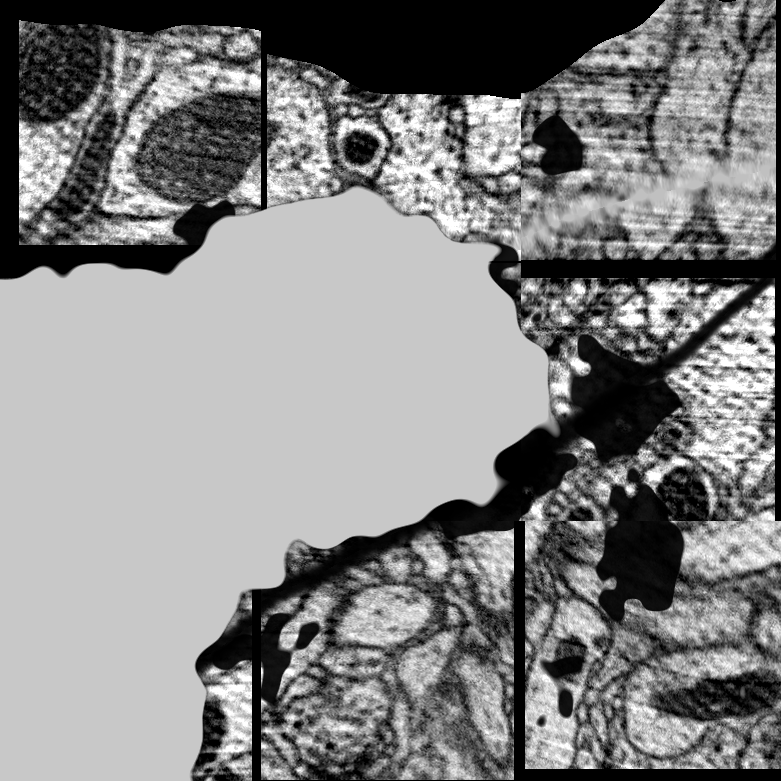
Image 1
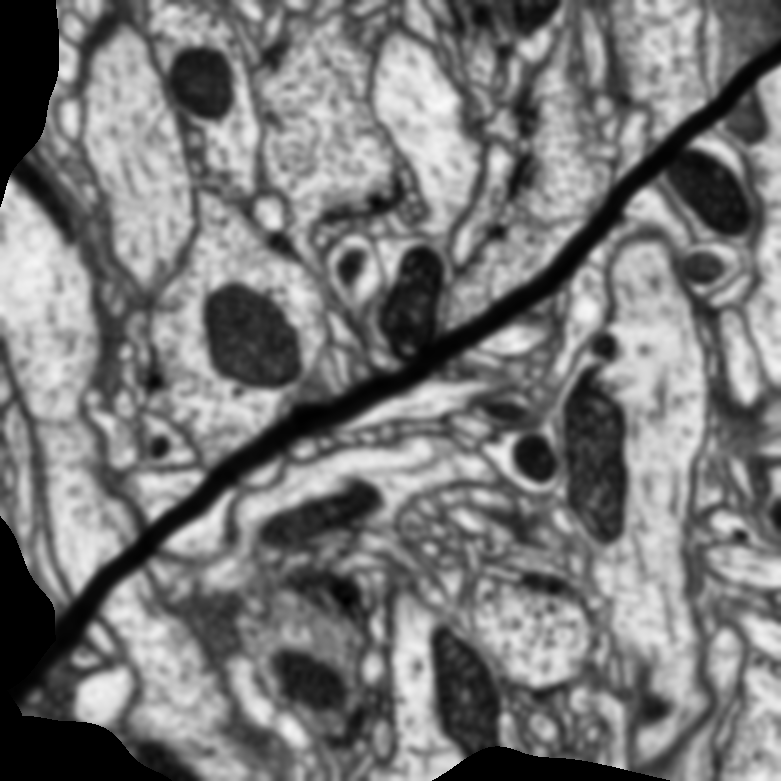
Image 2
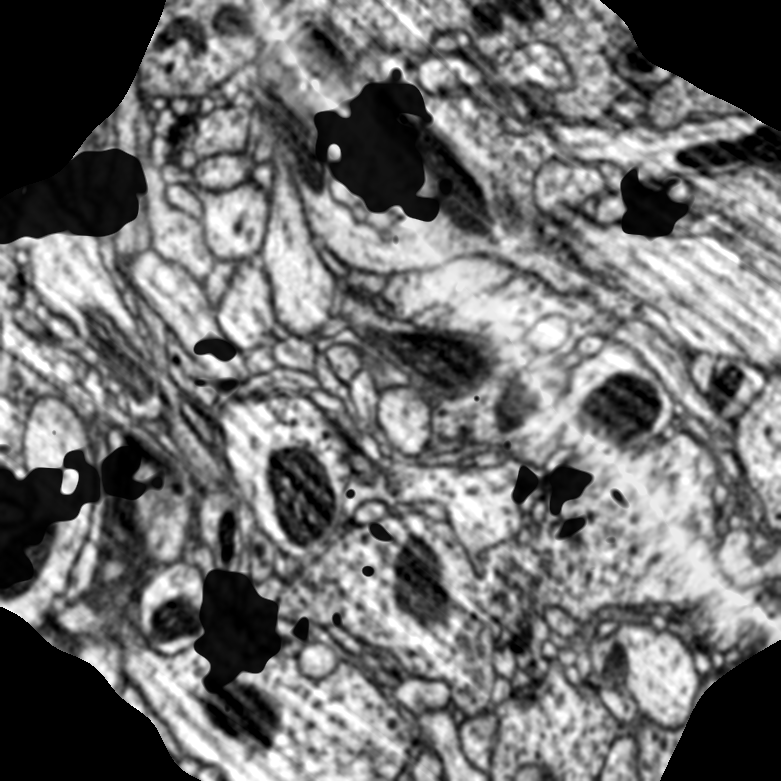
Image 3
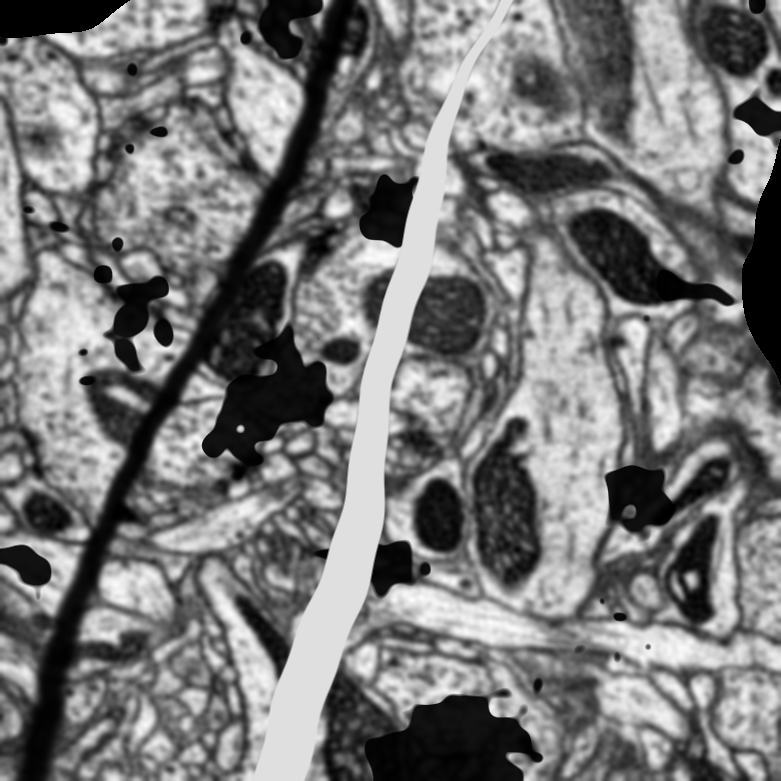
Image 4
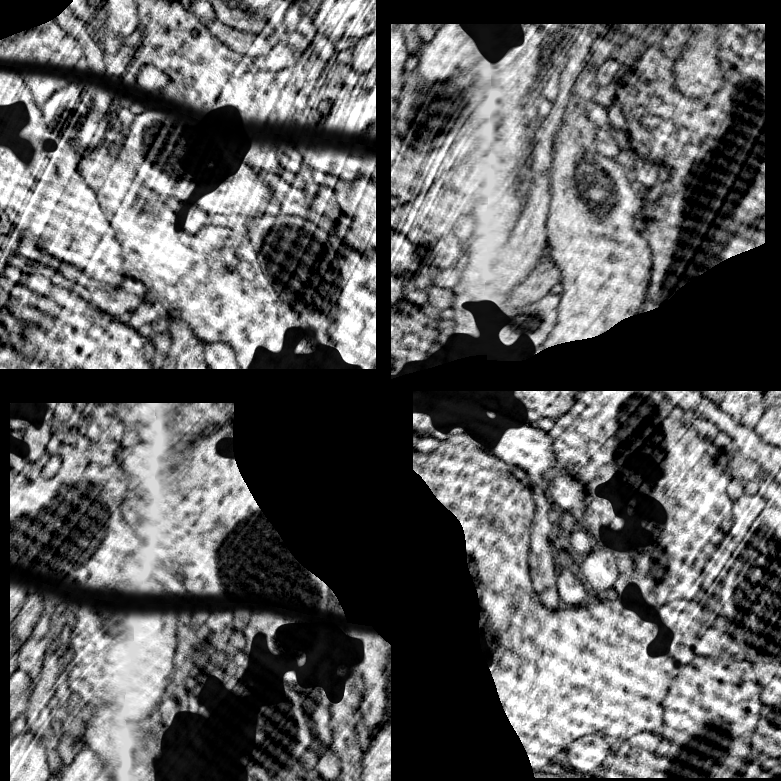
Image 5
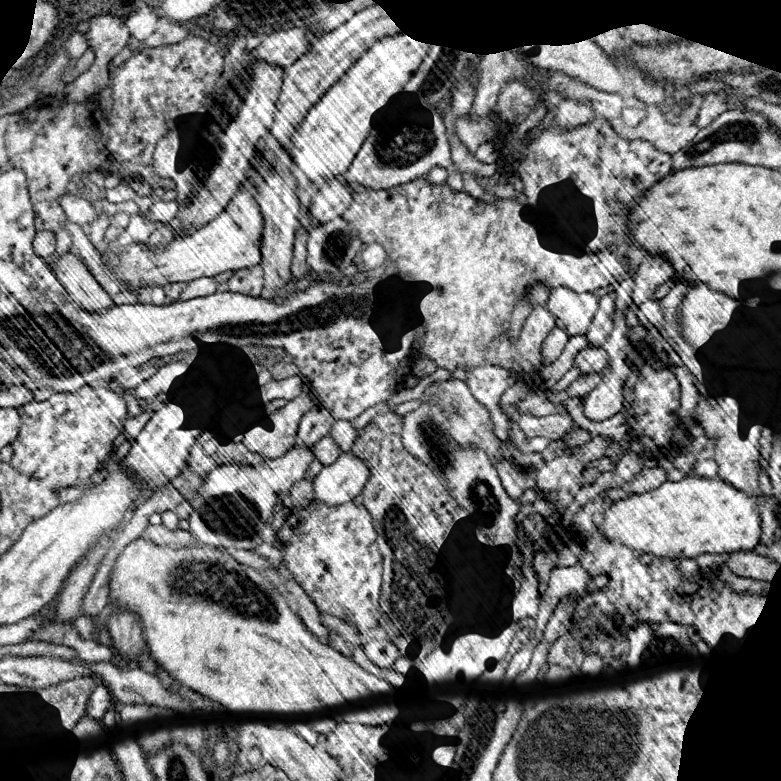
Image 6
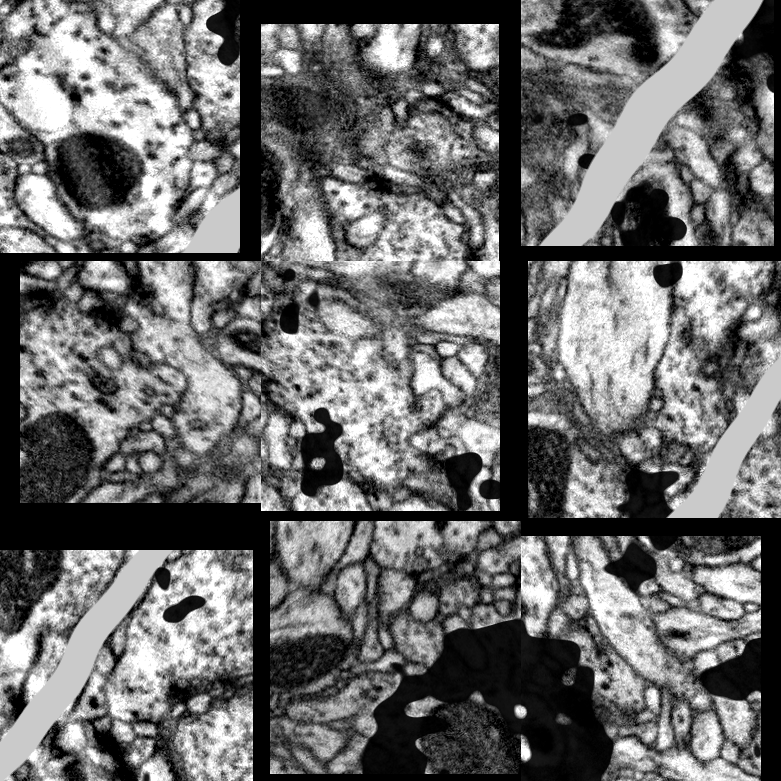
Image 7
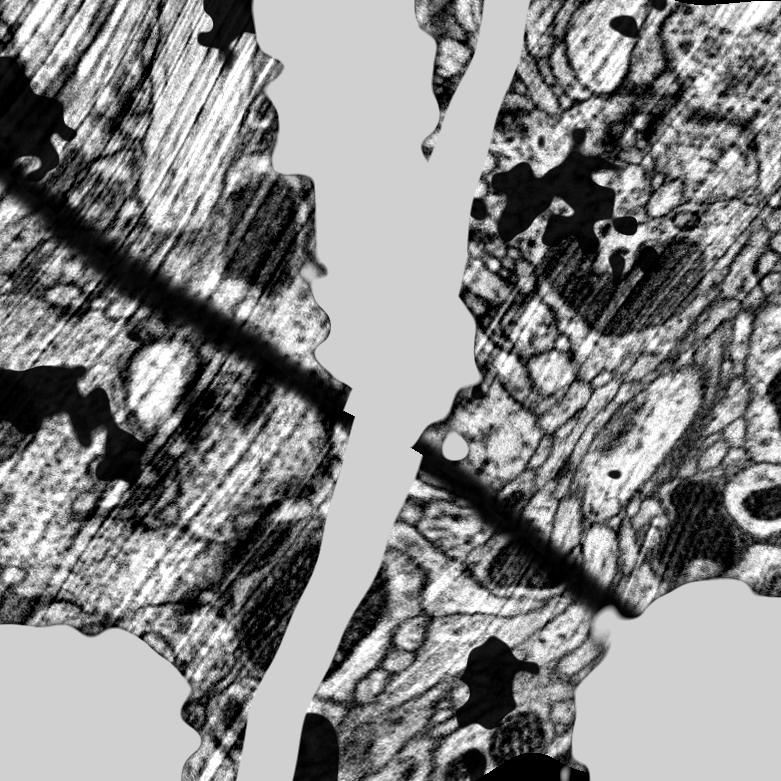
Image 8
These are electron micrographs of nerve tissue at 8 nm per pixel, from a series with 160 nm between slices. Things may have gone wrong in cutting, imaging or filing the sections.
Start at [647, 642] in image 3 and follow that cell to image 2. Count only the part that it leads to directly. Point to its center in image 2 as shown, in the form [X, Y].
[416, 102]

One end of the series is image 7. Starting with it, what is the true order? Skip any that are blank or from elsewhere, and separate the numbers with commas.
7, 8, 5, 3, 1, 6, 4, 2

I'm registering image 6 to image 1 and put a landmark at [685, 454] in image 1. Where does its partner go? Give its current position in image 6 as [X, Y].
[452, 148]

